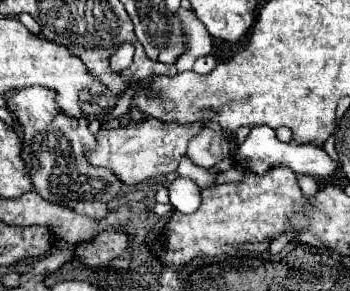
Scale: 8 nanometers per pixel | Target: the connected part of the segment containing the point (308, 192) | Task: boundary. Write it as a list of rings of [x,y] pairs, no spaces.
[[[297,174],[297,180],[299,180],[299,186],[301,186],[301,190],[303,190],[303,194],[305,194],[305,196],[313,196],[313,194],[319,190],[317,180],[315,180],[313,176]]]

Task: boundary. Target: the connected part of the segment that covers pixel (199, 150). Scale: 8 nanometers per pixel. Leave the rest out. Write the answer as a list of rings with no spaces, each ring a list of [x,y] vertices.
[[[203,128],[197,136],[189,140],[187,146],[187,158],[201,168],[211,168],[219,160],[229,158],[229,152],[231,152],[231,142],[221,130],[215,128]]]

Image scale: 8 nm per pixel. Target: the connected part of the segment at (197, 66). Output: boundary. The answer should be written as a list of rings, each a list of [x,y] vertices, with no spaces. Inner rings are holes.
[[[213,56],[199,58],[193,66],[193,70],[198,74],[211,74],[213,68],[215,68],[215,58]]]

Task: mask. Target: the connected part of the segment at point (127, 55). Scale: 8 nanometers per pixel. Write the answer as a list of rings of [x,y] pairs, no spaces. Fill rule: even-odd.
[[[123,44],[115,52],[115,56],[111,56],[111,68],[119,72],[119,70],[123,70],[123,68],[127,68],[131,64],[131,58],[133,58],[133,46],[131,44]]]

